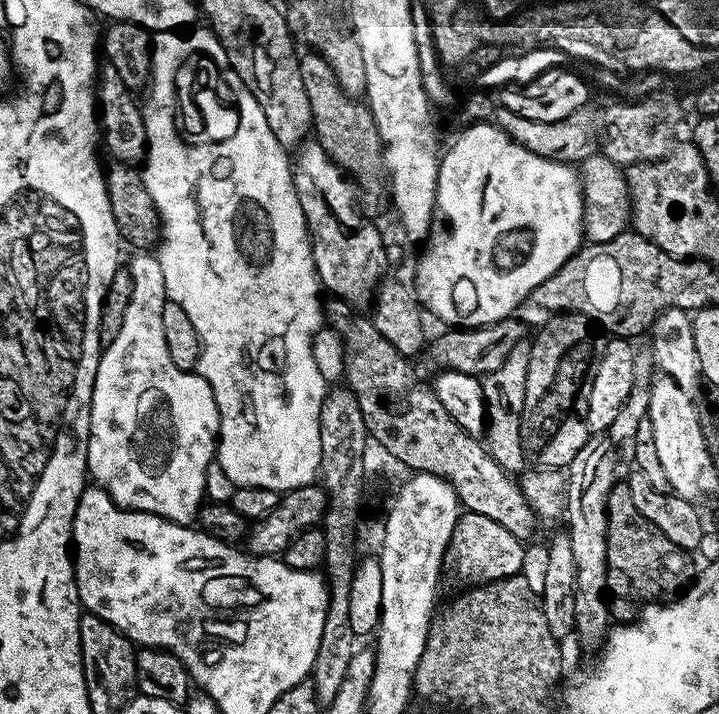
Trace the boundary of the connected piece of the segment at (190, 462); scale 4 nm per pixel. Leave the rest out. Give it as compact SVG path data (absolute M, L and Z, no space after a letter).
M148 250L137 251L135 255L136 257L130 262L127 261L126 264L132 279L132 293L130 294L130 306L126 306L126 314L122 318L122 330L118 330L118 338L114 338L114 342L110 342L101 351L98 370L94 378L94 394L90 410L90 438L88 439L88 470L91 479L110 494L110 498L119 508L127 508L130 512L149 512L175 524L191 525L199 517L200 506L206 500L204 495L206 470L216 460L220 415L218 406L214 402L214 390L210 382L206 382L206 378L202 378L195 370L190 372L178 370L178 366L174 366L174 361L170 358L170 350L166 350L166 338L162 331L162 310L164 305L169 303L169 299L166 294L166 278L162 278L162 266L159 259Z

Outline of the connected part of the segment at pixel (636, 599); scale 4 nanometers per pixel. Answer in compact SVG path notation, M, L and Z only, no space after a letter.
M627 483L616 484L610 490L608 499L608 590L610 597L610 616L616 622L628 622L639 613L641 607L661 599L660 590L664 586L664 574L668 558L674 554L668 552L670 542L665 534L652 522L638 512L631 497Z

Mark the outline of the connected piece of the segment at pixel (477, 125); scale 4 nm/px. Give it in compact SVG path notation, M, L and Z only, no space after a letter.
M472 122L467 125L468 129L453 142L439 157L440 169L437 172L437 198L436 207L439 215L448 219L448 237L444 244L432 244L420 256L416 264L416 284L414 291L417 300L425 309L428 308L444 323L444 326L452 328L484 328L487 324L493 324L499 320L507 320L513 315L512 312L523 300L531 297L532 291L546 278L550 278L559 268L566 263L575 252L581 251L584 234L584 189L580 186L580 173L573 165L563 164L550 158L542 158L526 146L514 142L508 137L507 132L497 128L492 122Z

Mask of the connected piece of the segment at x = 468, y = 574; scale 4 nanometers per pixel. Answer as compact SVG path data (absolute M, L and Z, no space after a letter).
M465 511L461 515L457 525L454 526L452 541L449 542L446 564L460 580L465 580L465 585L475 586L483 584L489 580L505 580L507 576L518 576L522 570L522 558L524 557L525 541L514 538L506 526L498 526L498 522L486 518L486 514L474 514Z

